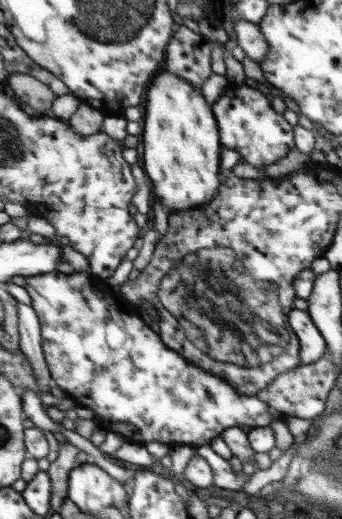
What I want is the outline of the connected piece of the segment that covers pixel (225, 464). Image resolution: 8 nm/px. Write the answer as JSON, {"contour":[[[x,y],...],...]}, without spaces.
{"contour":[[[208,444],[198,446],[197,453],[200,454],[210,464],[213,471],[213,485],[222,489],[230,489],[242,493],[242,486],[246,483],[248,476],[253,472],[253,469],[242,471],[242,476],[238,476],[232,472],[230,462],[220,455],[216,454]]]}

